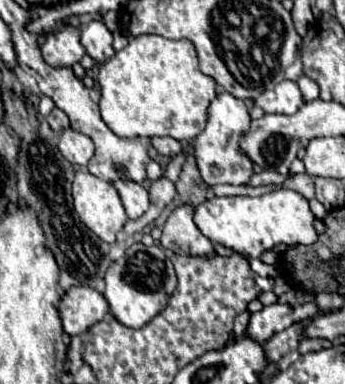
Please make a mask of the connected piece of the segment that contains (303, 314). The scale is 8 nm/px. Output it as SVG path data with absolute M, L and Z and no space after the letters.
M313 301L303 303L299 307L275 303L275 305L269 305L269 307L263 307L263 311L259 311L259 313L253 313L245 333L257 343L265 343L275 333L287 329L293 323L311 319L317 313L319 313L319 307Z

